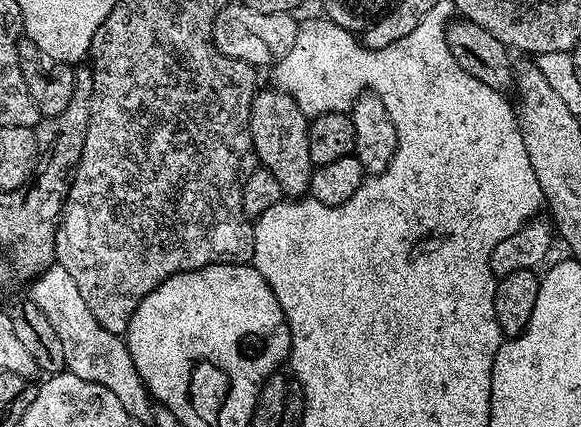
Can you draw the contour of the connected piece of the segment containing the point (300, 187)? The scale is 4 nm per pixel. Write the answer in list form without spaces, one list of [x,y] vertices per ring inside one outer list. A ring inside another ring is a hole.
[[[278,87],[270,88],[260,88],[253,99],[253,107],[251,108],[251,147],[259,156],[262,168],[269,170],[273,177],[277,179],[277,183],[281,183],[283,194],[291,199],[299,199],[311,187],[313,166],[309,159],[309,135],[307,134],[309,117],[302,113],[301,107],[297,105],[288,93],[284,93]]]

